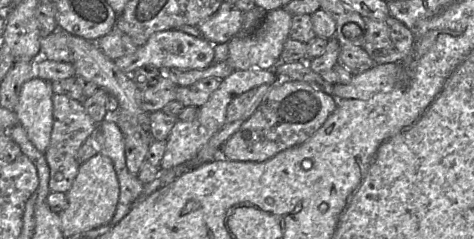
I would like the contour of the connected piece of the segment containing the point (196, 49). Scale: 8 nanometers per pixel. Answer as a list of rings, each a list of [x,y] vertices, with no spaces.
[[[166,30],[153,33],[147,42],[132,54],[115,59],[115,65],[125,73],[131,74],[143,66],[155,66],[161,70],[204,69],[213,64],[214,45],[204,37],[195,37],[180,30]]]

